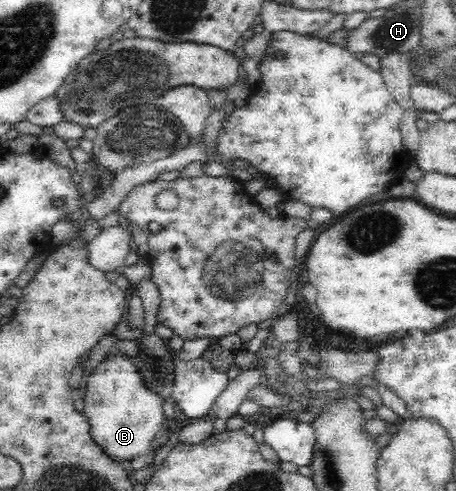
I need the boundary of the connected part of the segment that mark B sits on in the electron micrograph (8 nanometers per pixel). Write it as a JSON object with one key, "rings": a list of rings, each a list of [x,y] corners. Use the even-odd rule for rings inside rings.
{"rings":[[[108,353],[107,361],[93,371],[87,381],[84,416],[89,422],[92,440],[101,446],[115,462],[132,462],[151,450],[155,435],[167,420],[162,404],[164,400],[144,384],[136,367],[123,353]]]}

